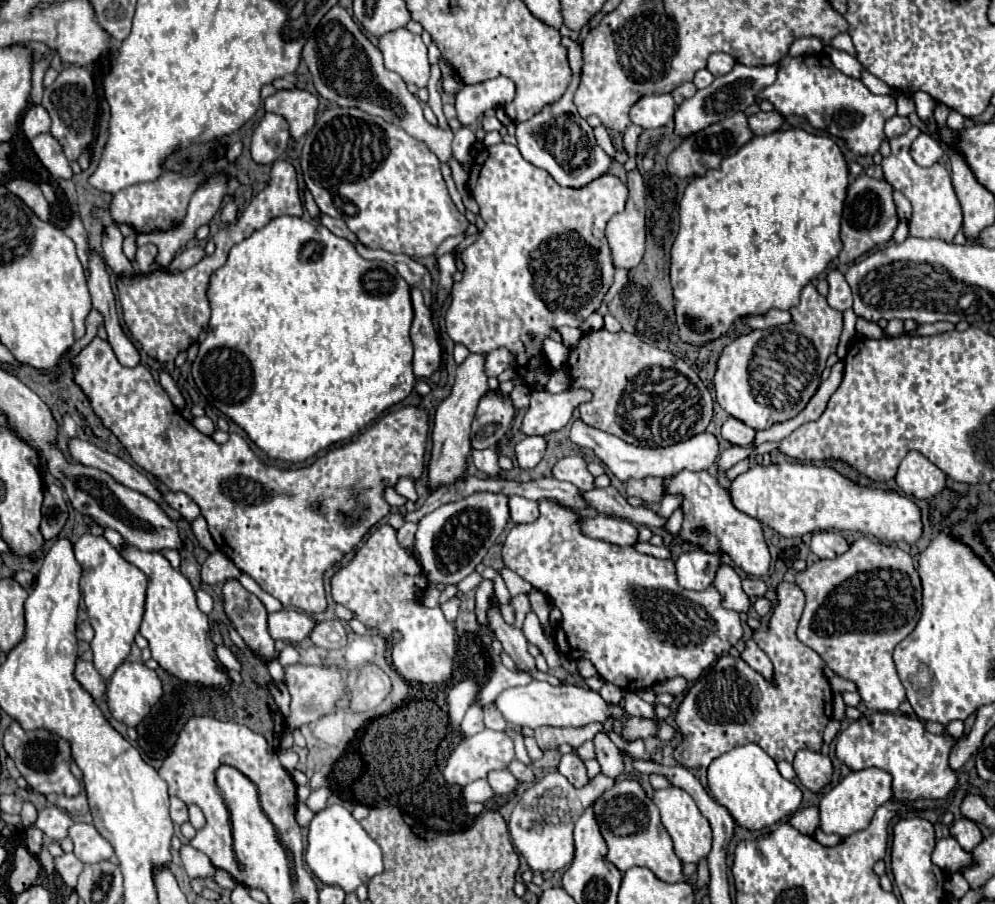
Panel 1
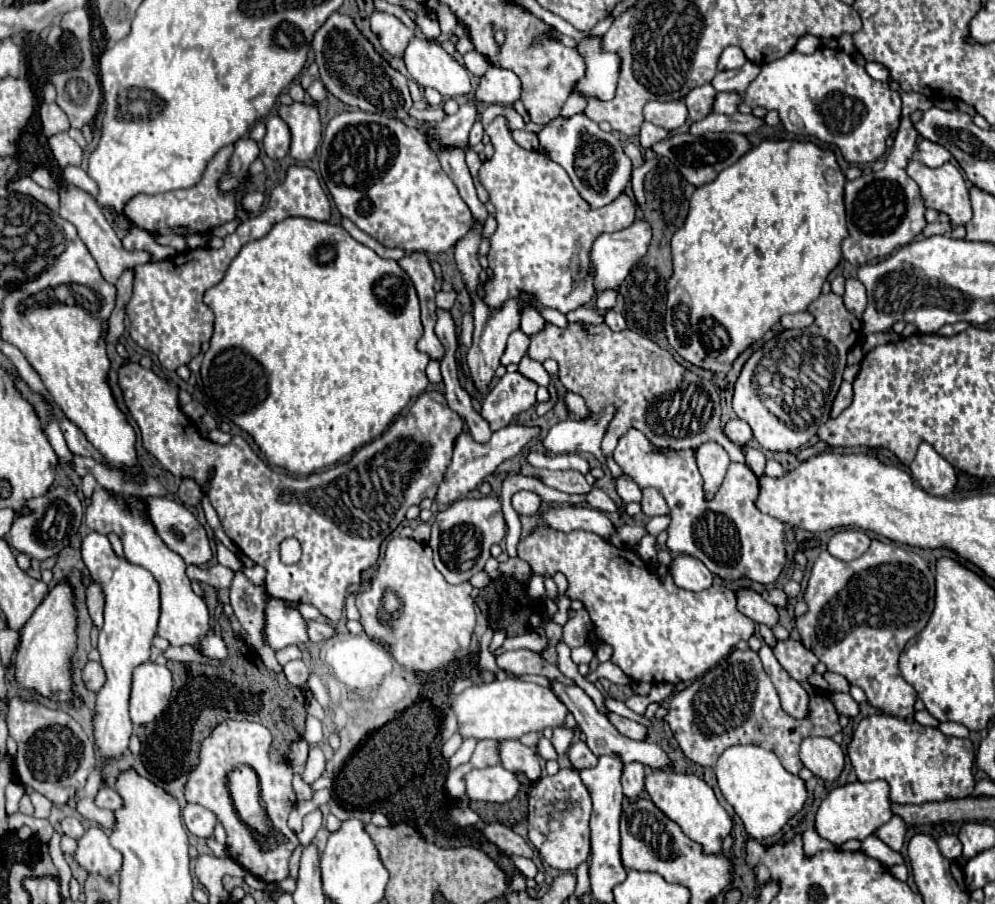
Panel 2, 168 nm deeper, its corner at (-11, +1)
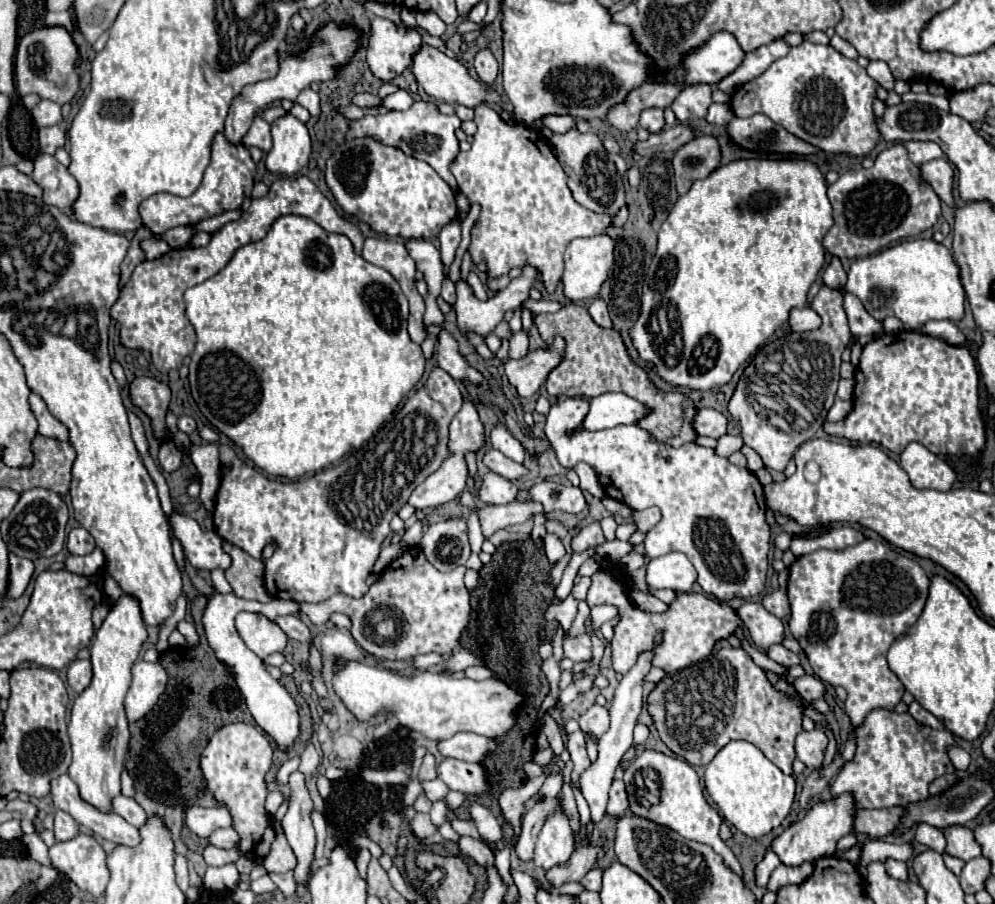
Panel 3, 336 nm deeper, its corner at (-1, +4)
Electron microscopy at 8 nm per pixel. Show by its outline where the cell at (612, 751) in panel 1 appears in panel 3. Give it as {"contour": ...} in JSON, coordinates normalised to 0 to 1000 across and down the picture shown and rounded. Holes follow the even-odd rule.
{"contour":[[[617,863],[615,872],[613,872],[613,885],[611,885],[609,900],[613,900],[615,905],[623,905],[629,896],[631,896],[631,885],[629,885],[627,867],[625,867],[625,863]]]}

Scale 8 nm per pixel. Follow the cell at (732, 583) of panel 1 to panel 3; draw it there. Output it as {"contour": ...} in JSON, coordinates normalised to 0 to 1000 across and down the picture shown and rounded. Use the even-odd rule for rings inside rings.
{"contour":[[[748,666],[742,675],[748,692],[752,695],[756,710],[762,719],[770,721],[776,712],[786,712],[788,708],[788,690],[784,684],[776,681],[766,668]]]}

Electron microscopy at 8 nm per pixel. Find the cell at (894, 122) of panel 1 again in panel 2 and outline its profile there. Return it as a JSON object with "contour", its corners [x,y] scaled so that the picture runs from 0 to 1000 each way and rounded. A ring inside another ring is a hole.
{"contour":[[[907,103],[907,112],[909,112],[907,134],[905,134],[905,143],[901,147],[898,160],[894,165],[894,171],[890,176],[890,185],[882,191],[866,194],[858,200],[852,200],[848,209],[854,262],[846,267],[846,282],[850,289],[854,289],[860,295],[894,282],[898,275],[921,264],[921,260],[925,260],[931,249],[931,242],[929,242],[931,231],[925,220],[923,205],[911,194],[911,183],[915,174],[919,171],[919,158],[923,149],[915,132],[915,125],[921,121],[933,121],[937,112],[921,103]]]}

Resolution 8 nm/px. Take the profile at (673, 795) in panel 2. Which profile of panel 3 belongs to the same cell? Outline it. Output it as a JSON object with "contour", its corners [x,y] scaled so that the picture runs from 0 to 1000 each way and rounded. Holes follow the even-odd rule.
{"contour":[[[647,830],[645,834],[641,834],[639,838],[633,841],[633,845],[627,852],[625,863],[629,867],[635,900],[655,907],[663,914],[669,914],[669,916],[681,920],[689,929],[699,929],[699,931],[716,936],[718,942],[722,942],[726,947],[730,958],[736,965],[740,965],[742,969],[746,969],[744,954],[740,951],[736,940],[728,934],[728,929],[722,925],[722,916],[726,912],[726,905],[724,905],[722,896],[716,894],[712,889],[712,885],[708,883],[704,861],[691,843],[687,843],[683,838],[669,836],[665,832]]]}

